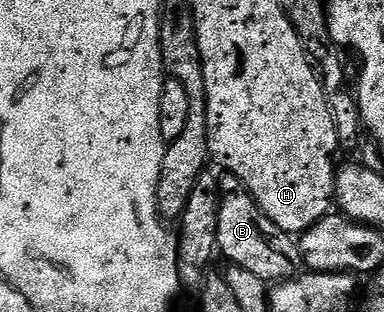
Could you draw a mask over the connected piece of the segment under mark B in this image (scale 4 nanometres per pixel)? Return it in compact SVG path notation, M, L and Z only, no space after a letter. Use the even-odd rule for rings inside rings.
M224 172L219 175L219 179L217 251L220 254L224 253L231 265L246 268L246 272L254 272L254 276L269 284L286 282L301 273L305 269L305 264L297 239L278 228L274 220L270 220L261 212L254 196L242 184L242 180L238 180L238 176Z

